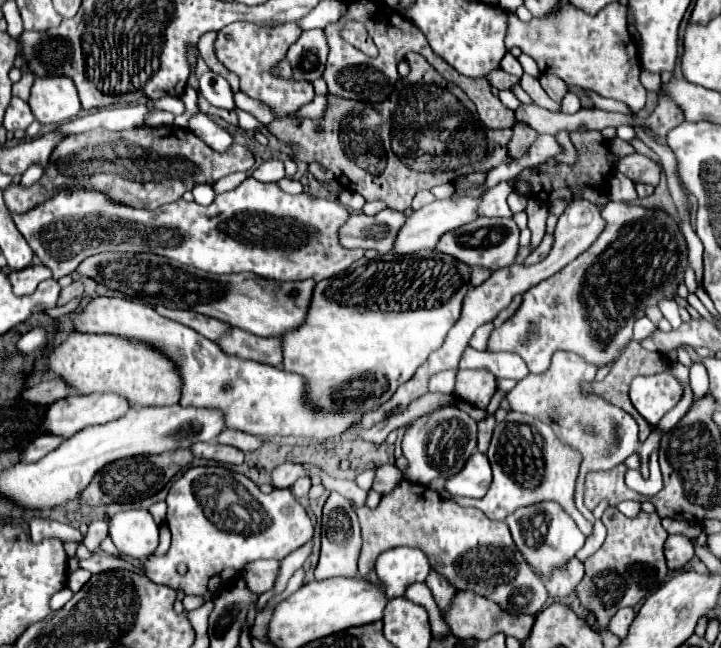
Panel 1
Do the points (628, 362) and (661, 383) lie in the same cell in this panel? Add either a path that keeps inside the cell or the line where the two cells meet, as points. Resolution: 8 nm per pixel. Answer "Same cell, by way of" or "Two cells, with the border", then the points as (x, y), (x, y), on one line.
Two cells, with the border (655, 427), (648, 424), (644, 417), (638, 414), (638, 411), (634, 408), (629, 397), (630, 384), (636, 376), (652, 376), (670, 369)

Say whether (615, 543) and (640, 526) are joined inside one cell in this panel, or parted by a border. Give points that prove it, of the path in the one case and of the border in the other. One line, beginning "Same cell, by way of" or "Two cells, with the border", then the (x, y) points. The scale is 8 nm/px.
Same cell, by way of (622, 551)

